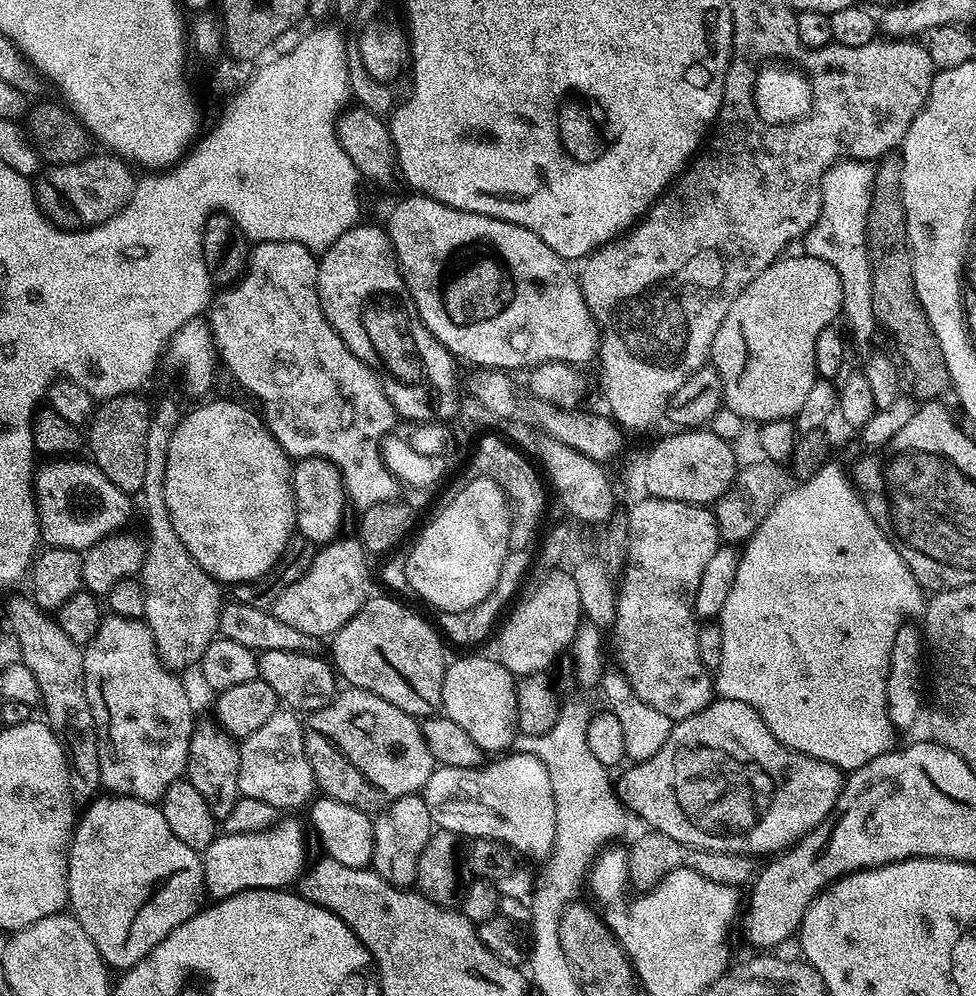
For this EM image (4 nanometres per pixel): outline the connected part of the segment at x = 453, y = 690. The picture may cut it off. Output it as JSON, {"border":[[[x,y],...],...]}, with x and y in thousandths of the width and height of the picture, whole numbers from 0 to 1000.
{"border":[[[475,657],[472,663],[467,663],[458,668],[455,673],[453,685],[453,715],[460,719],[486,745],[496,757],[512,757],[526,750],[531,738],[529,726],[531,725],[531,701],[529,700],[530,680],[525,678],[518,669],[514,669],[511,662],[500,659],[484,659],[488,657]]]}

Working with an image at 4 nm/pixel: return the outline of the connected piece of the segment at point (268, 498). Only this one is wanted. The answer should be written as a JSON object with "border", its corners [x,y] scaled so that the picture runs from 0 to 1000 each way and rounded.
{"border":[[[217,402],[214,406],[199,411],[198,414],[194,413],[184,423],[182,432],[178,432],[178,440],[174,440],[174,456],[170,460],[168,495],[174,524],[178,524],[178,536],[186,540],[186,548],[195,552],[199,564],[203,564],[205,571],[230,588],[250,586],[254,582],[263,582],[266,578],[272,578],[291,555],[291,549],[295,547],[295,541],[300,538],[303,528],[303,502],[299,498],[300,463],[289,452],[289,448],[285,448],[285,444],[277,436],[269,421],[261,413],[259,414],[254,410],[249,410],[246,406],[241,406],[238,402]]]}

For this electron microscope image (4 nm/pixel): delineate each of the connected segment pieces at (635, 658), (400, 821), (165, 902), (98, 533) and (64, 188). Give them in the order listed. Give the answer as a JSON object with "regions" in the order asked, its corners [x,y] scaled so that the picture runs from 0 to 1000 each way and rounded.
{"regions":[[[[661,497],[660,502],[656,502],[649,509],[642,511],[644,516],[644,558],[641,566],[637,582],[639,588],[637,590],[637,598],[632,608],[629,608],[631,616],[631,627],[629,630],[629,638],[631,637],[631,651],[635,654],[634,668],[637,670],[639,677],[644,682],[649,690],[650,697],[654,699],[660,706],[664,706],[670,713],[676,713],[684,718],[690,725],[702,723],[705,719],[715,717],[732,702],[732,683],[727,678],[727,673],[716,663],[715,651],[715,619],[709,613],[709,605],[713,599],[715,592],[715,584],[719,580],[719,572],[723,572],[723,564],[727,564],[727,560],[732,560],[736,556],[734,550],[740,546],[740,535],[736,529],[736,518],[730,515],[731,511],[725,508],[715,506],[704,506],[703,504],[691,504],[682,500],[670,500],[669,498]]],[[[433,798],[413,799],[384,816],[383,853],[380,870],[397,888],[417,893],[426,887],[426,870],[432,853],[436,853],[436,845],[443,840],[445,828],[441,821],[441,813],[436,813]]],[[[102,797],[87,811],[90,812],[87,815],[85,812],[81,816],[74,837],[74,849],[70,852],[69,911],[72,913],[73,919],[77,920],[79,926],[84,930],[84,934],[88,934],[88,938],[92,938],[92,946],[96,946],[96,950],[100,950],[100,958],[105,958],[105,962],[112,973],[130,974],[136,972],[145,962],[150,962],[150,958],[154,958],[154,954],[158,954],[158,950],[162,950],[162,946],[166,946],[166,942],[170,942],[170,938],[174,938],[174,934],[182,934],[182,930],[186,930],[186,926],[191,926],[199,917],[205,915],[211,904],[209,864],[206,856],[201,855],[195,849],[191,849],[191,845],[186,845],[186,841],[182,841],[182,837],[178,837],[178,833],[174,833],[167,813],[159,806],[151,803],[138,803],[136,799]]],[[[57,460],[54,466],[42,465],[38,471],[36,491],[38,495],[38,510],[41,516],[42,541],[51,550],[67,550],[80,555],[87,555],[92,548],[110,538],[120,537],[131,526],[135,518],[136,499],[132,495],[121,492],[109,476],[93,464],[85,466],[82,460]]],[[[95,155],[84,163],[54,165],[36,178],[37,201],[57,225],[65,229],[94,229],[117,219],[135,202],[141,184],[130,164],[118,155]]]]}

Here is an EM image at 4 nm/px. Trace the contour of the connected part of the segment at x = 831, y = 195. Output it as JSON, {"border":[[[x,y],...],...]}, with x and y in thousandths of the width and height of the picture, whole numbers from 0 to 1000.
{"border":[[[862,160],[845,171],[840,184],[840,218],[827,237],[823,238],[822,246],[824,245],[823,252],[827,256],[855,267],[863,283],[863,321],[869,324],[868,336],[872,344],[874,341],[879,348],[885,349],[892,343],[893,336],[900,333],[893,302],[893,265],[889,261],[889,212],[898,171],[890,162],[868,160]]]}

